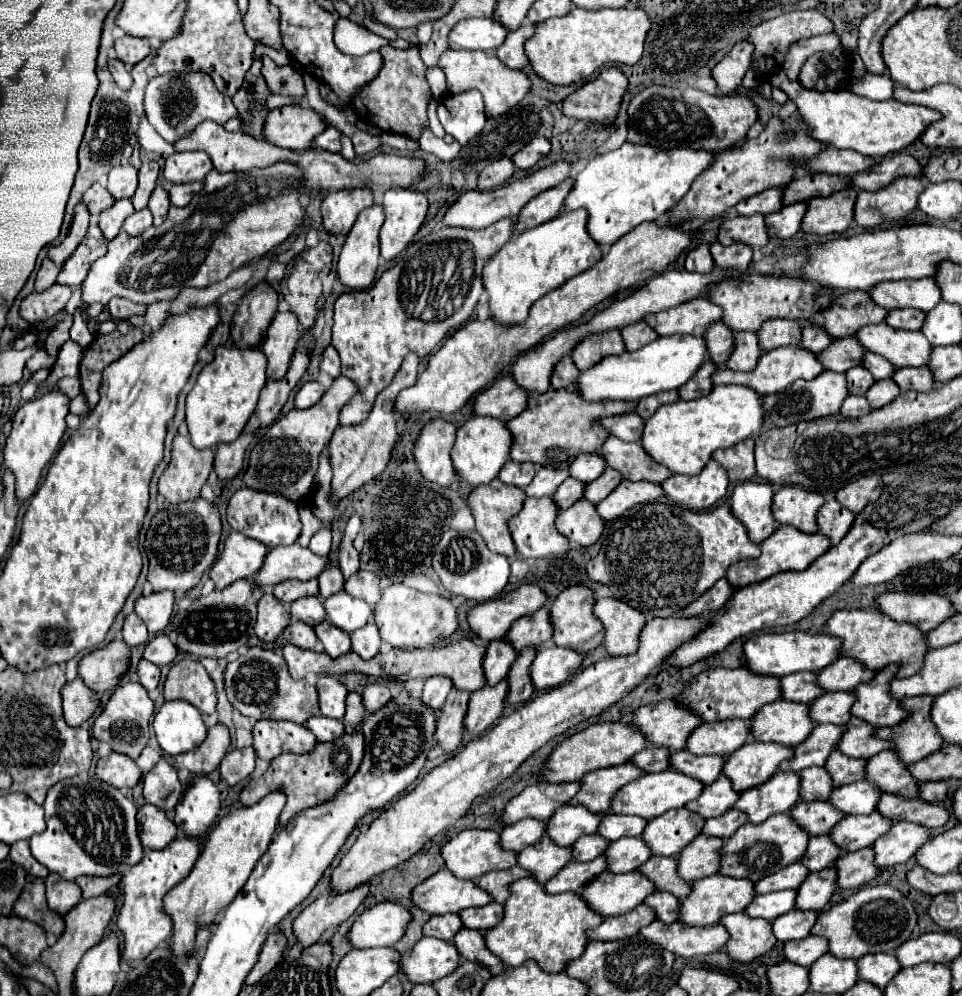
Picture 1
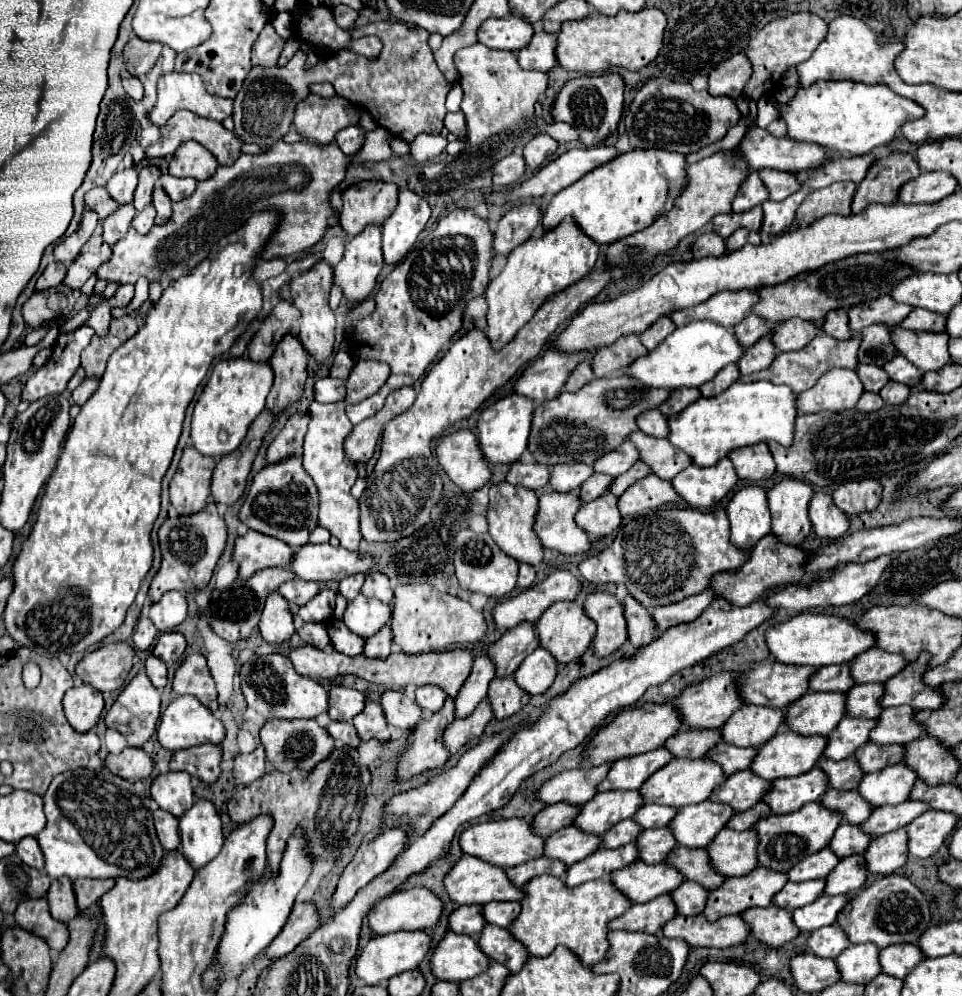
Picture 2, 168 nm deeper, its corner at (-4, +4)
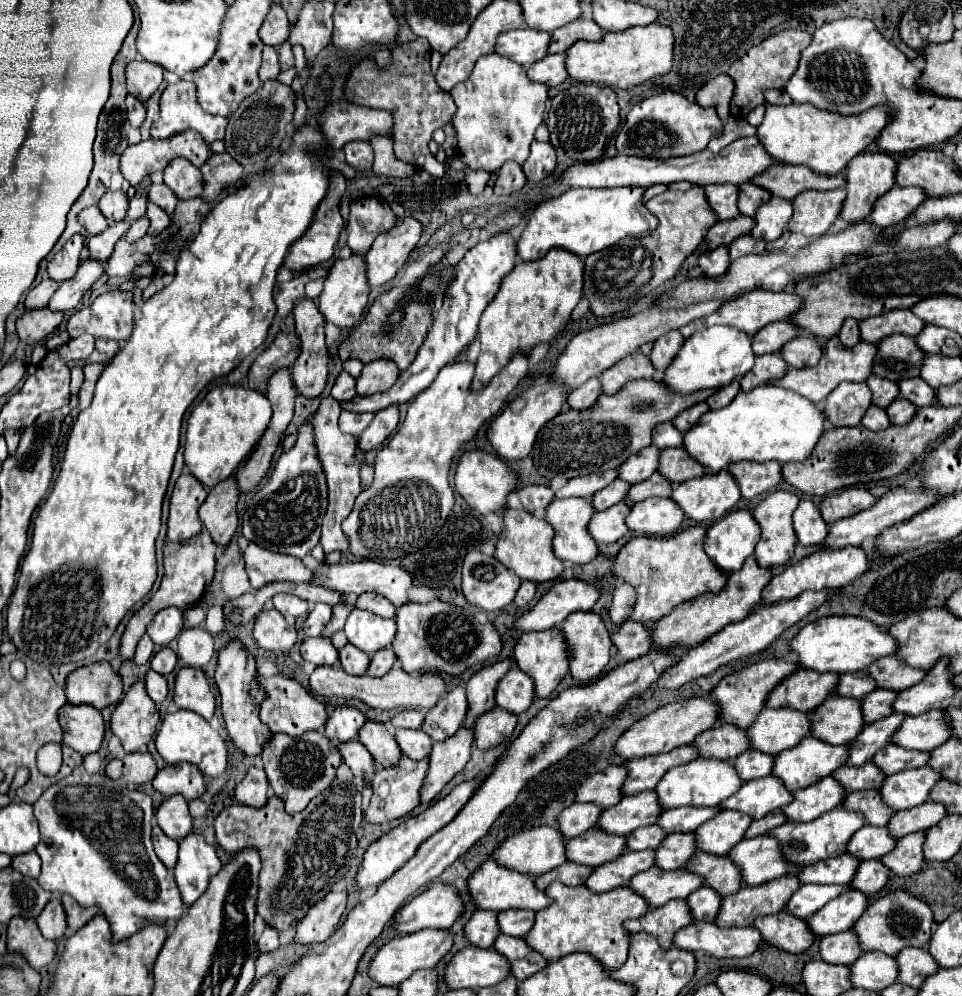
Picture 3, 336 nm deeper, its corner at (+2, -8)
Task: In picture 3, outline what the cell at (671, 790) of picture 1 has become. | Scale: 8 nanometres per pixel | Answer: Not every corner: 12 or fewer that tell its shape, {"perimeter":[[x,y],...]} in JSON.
{"perimeter":[[697,758],[669,770],[663,810],[709,808],[743,782],[731,762]]}

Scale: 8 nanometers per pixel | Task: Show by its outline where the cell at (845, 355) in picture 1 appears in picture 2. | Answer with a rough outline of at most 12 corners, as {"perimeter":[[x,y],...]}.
{"perimeter":[[891,326],[863,332],[861,364],[883,366],[897,356]]}

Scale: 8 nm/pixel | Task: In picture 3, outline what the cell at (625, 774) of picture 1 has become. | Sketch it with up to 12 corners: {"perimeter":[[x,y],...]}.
{"perimeter":[[693,746],[625,762],[621,794],[655,790],[663,774],[697,758]]}

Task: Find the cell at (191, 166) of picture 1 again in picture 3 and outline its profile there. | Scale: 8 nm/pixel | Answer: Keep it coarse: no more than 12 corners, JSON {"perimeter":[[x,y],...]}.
{"perimeter":[[173,158],[163,182],[181,198],[195,198],[205,182],[199,168]]}

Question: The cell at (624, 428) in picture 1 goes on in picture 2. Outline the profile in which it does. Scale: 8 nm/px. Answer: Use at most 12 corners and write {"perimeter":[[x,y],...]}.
{"perimeter":[[643,412],[639,428],[655,438],[667,438],[667,416]]}

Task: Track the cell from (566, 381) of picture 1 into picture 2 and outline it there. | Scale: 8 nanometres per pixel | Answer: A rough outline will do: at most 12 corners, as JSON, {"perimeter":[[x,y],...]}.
{"perimeter":[[589,362],[579,364],[567,380],[567,392],[577,392],[593,380]]}

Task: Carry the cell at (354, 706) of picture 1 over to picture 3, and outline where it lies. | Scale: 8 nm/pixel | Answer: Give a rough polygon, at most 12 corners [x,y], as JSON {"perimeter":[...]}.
{"perimeter":[[367,720],[359,742],[381,766],[401,756],[393,732]]}

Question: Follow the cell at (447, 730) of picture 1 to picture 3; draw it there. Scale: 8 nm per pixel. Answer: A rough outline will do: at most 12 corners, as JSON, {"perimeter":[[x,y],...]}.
{"perimeter":[[401,756],[371,782],[371,824],[391,822],[419,806],[429,758]]}

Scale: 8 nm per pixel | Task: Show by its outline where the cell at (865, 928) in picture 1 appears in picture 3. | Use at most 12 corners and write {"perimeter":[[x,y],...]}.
{"perimeter":[[909,892],[873,900],[853,926],[861,950],[927,948],[931,908]]}

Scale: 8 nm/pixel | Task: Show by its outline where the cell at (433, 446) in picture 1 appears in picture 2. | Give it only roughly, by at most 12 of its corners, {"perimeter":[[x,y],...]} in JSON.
{"perimeter":[[471,430],[439,438],[437,456],[465,492],[491,480]]}

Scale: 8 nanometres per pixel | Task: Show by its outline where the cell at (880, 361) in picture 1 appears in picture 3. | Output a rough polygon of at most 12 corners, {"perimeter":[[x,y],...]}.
{"perimeter":[[921,378],[901,380],[899,396],[915,406],[935,402],[935,390]]}

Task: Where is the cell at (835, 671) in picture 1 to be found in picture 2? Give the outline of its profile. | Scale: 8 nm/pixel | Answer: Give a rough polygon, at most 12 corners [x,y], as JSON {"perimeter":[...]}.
{"perimeter":[[881,648],[851,662],[859,682],[887,682],[909,662]]}

